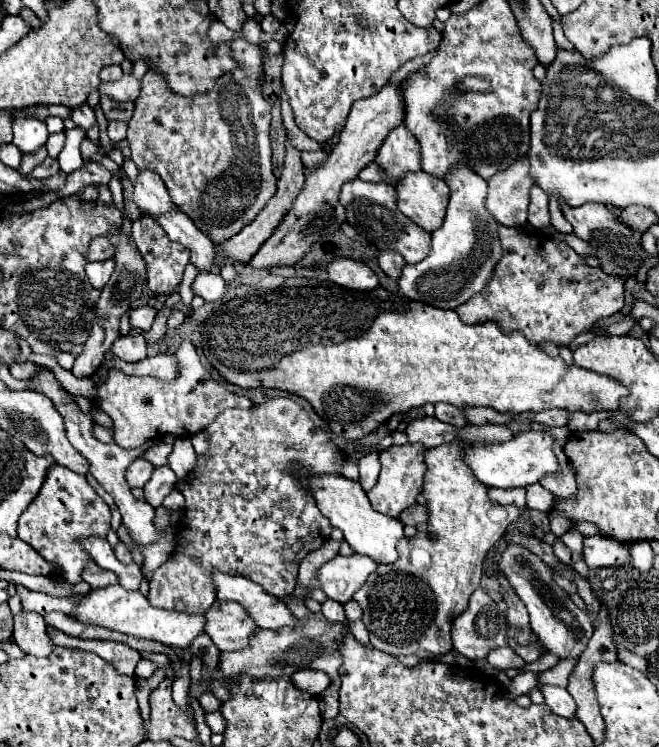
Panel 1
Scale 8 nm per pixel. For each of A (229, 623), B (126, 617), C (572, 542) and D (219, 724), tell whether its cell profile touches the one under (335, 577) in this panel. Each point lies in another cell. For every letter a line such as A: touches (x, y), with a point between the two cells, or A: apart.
A: apart
B: apart
C: apart
D: apart

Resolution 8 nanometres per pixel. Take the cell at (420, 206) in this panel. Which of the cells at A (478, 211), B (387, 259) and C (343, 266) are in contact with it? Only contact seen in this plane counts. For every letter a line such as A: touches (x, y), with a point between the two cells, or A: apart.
A: touches (446, 207)
B: apart
C: apart

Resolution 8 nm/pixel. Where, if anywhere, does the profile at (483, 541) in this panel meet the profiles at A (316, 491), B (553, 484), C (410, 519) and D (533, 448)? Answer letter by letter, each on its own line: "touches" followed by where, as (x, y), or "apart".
A: touches (397, 553)
B: apart
C: touches (428, 513)
D: touches (471, 470)

